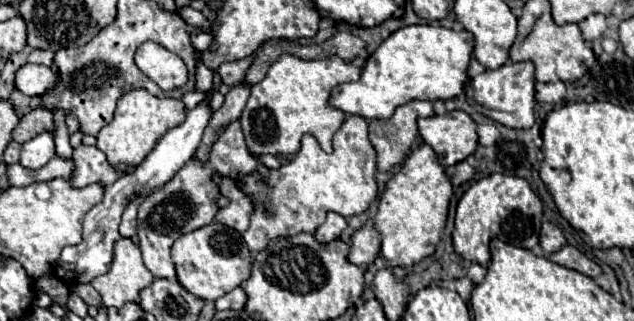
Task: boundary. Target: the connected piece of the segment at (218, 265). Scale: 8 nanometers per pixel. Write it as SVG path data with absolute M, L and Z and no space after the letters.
M217 222L183 234L183 238L175 242L171 256L181 286L203 300L217 300L225 296L233 288L241 286L251 274L251 254L243 236L237 230L219 226Z

